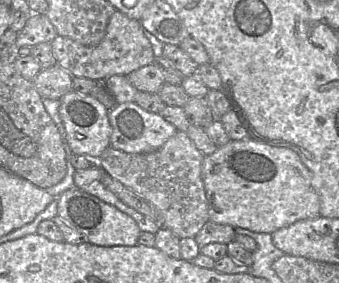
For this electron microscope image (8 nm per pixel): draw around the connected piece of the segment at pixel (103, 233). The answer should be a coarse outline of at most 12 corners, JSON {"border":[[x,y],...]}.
{"border":[[72,187],[57,215],[100,246],[134,246],[141,230],[115,206]]}

